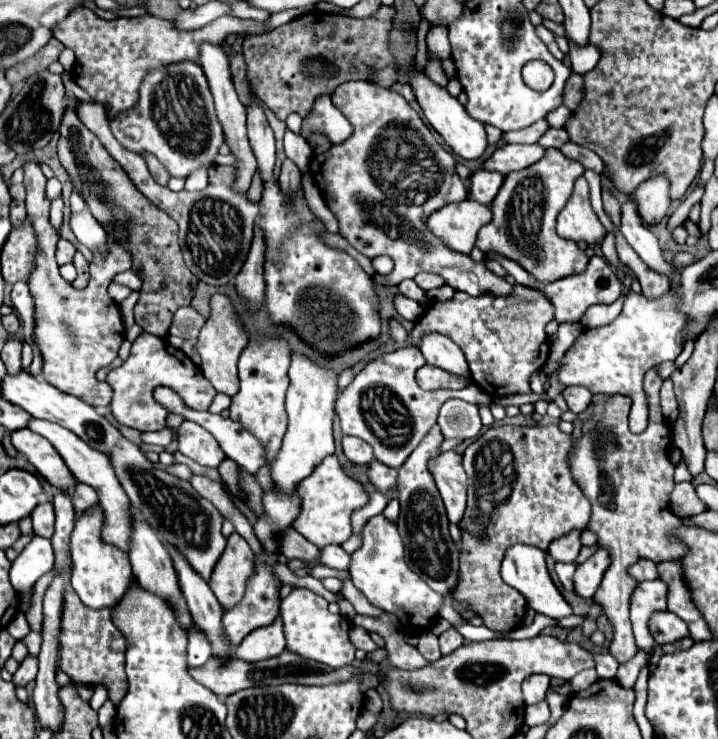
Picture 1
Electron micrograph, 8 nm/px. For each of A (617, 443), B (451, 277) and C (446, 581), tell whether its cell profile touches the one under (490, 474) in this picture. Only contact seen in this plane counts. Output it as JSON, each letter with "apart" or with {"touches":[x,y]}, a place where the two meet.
{"A":{"touches":[576,481]},"B":"apart","C":{"touches":[458,567]}}

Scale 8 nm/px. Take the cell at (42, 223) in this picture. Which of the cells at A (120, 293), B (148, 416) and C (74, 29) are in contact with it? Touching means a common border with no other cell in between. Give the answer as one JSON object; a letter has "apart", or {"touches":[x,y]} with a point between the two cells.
{"A":{"touches":[110,295]},"B":{"touches":[111,391]},"C":"apart"}

